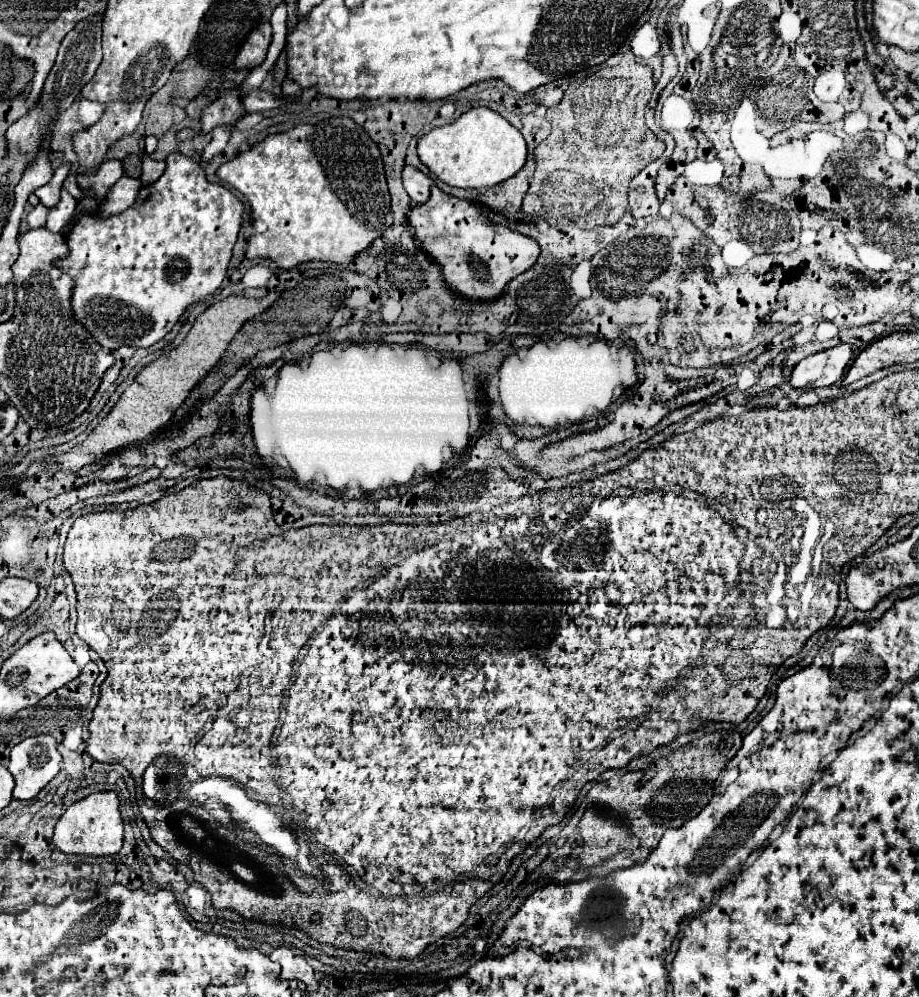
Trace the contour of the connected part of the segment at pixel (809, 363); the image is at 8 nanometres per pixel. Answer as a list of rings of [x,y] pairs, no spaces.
[[[846,343],[826,351],[818,351],[802,359],[794,367],[788,383],[794,389],[818,389],[834,385],[844,377],[850,359],[852,359],[852,349]]]

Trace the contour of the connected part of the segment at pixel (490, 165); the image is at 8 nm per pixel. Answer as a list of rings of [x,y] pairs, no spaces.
[[[474,107],[454,123],[432,129],[418,141],[420,161],[446,185],[462,189],[480,189],[498,185],[514,177],[526,163],[526,141],[500,113],[488,107]]]

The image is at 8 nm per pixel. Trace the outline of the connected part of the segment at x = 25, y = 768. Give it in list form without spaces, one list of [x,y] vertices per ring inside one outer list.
[[[36,735],[18,743],[8,759],[8,771],[16,781],[14,799],[32,801],[58,775],[60,765],[62,757],[54,737]]]

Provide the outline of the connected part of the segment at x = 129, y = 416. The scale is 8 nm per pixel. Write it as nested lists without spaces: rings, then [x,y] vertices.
[[[270,293],[268,297],[262,297],[262,299],[248,299],[248,297],[230,295],[228,299],[208,307],[196,319],[196,323],[194,323],[192,331],[188,333],[188,337],[184,339],[184,343],[178,349],[162,355],[154,363],[146,365],[142,369],[142,373],[138,373],[134,383],[122,393],[122,397],[118,399],[114,409],[108,413],[108,417],[86,437],[86,441],[80,443],[78,447],[70,449],[64,455],[50,457],[54,461],[52,465],[58,465],[62,469],[76,473],[84,465],[100,461],[108,453],[114,453],[114,451],[124,449],[128,445],[134,445],[134,443],[142,441],[144,437],[162,429],[170,421],[170,417],[176,413],[176,409],[182,407],[182,403],[190,395],[190,391],[222,359],[226,347],[230,345],[234,335],[240,331],[240,327],[246,321],[250,321],[254,315],[272,307],[272,303],[276,303],[278,297],[280,297],[278,293]]]

